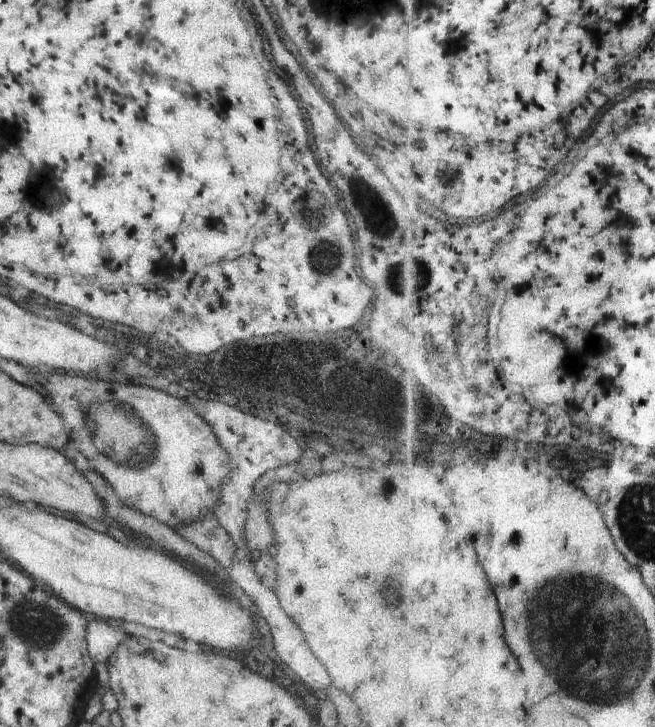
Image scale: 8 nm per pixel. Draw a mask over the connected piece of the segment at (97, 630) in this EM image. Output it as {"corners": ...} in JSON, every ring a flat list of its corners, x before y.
{"corners":[[90,620,87,623,86,642,90,658,105,663,116,652,119,644,128,636,121,627,114,627,106,620]]}

